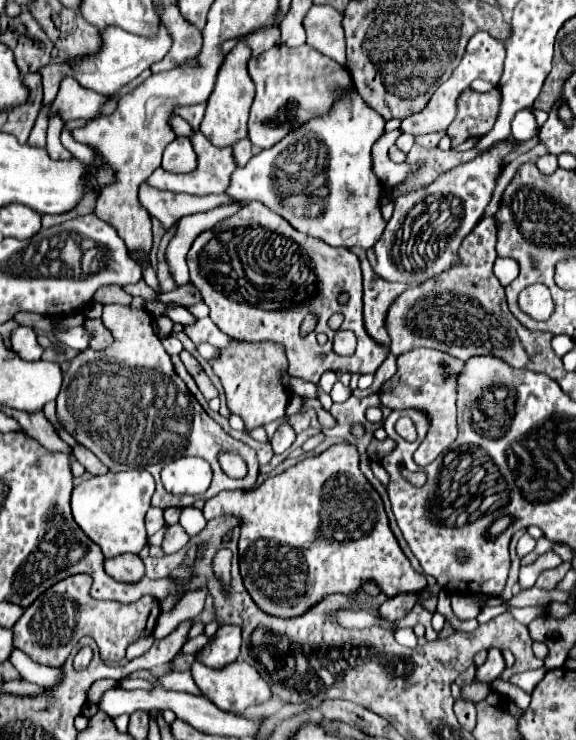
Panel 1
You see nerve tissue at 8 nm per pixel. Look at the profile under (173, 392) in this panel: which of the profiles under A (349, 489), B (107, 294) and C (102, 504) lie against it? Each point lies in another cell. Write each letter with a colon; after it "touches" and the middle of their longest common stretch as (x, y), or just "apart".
A: touches (230, 490)
B: touches (118, 303)
C: touches (140, 469)

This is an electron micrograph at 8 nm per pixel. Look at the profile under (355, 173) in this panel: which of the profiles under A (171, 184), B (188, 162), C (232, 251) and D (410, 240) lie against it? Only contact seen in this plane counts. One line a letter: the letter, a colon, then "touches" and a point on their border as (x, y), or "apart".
A: touches (229, 180)
B: apart
C: touches (297, 229)
D: touches (379, 238)

